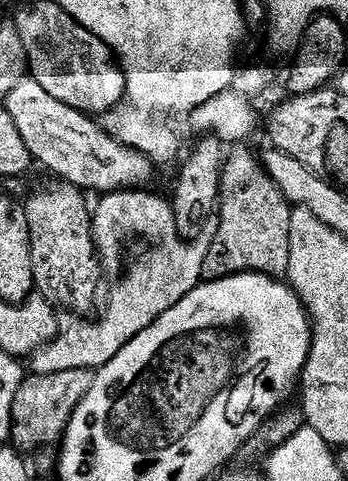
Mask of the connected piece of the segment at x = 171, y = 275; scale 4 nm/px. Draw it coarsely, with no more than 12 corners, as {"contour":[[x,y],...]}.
{"contour":[[104,193],[91,232],[102,265],[156,245],[101,320],[62,313],[30,371],[97,370],[203,280],[217,214],[190,239],[170,201]]}

